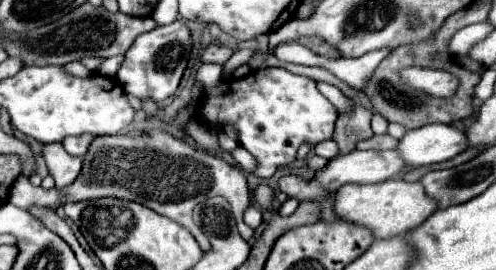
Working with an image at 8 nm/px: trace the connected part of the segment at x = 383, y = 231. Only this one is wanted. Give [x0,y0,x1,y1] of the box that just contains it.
[333,180,437,238]

